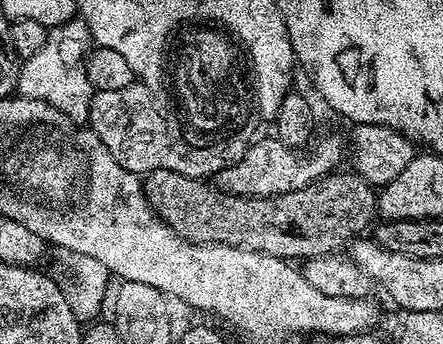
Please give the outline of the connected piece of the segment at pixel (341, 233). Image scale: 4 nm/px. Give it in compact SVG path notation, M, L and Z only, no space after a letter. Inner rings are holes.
M154 170L143 185L146 198L158 218L162 218L174 234L192 244L228 244L231 248L249 248L296 262L296 259L329 255L339 249L336 248L339 244L367 233L364 231L368 223L370 228L377 219L377 189L354 170L342 171L323 176L304 189L268 197L221 192L211 183L183 176L174 170Z

